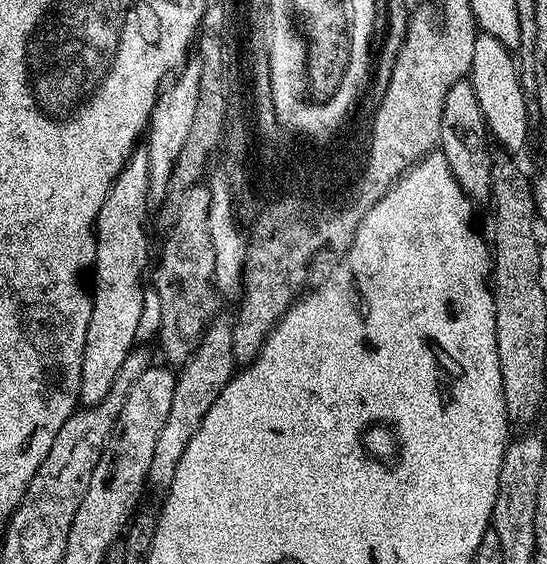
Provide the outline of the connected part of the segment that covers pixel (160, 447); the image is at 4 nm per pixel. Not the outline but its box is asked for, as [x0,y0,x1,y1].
[146,318,237,490]

